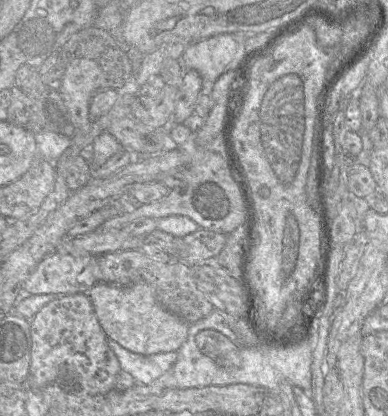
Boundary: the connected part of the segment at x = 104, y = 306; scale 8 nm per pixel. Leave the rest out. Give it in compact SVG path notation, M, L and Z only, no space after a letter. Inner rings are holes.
M97 282L87 293L106 335L123 348L141 355L176 352L188 337L189 324L165 310L146 283L119 286Z

